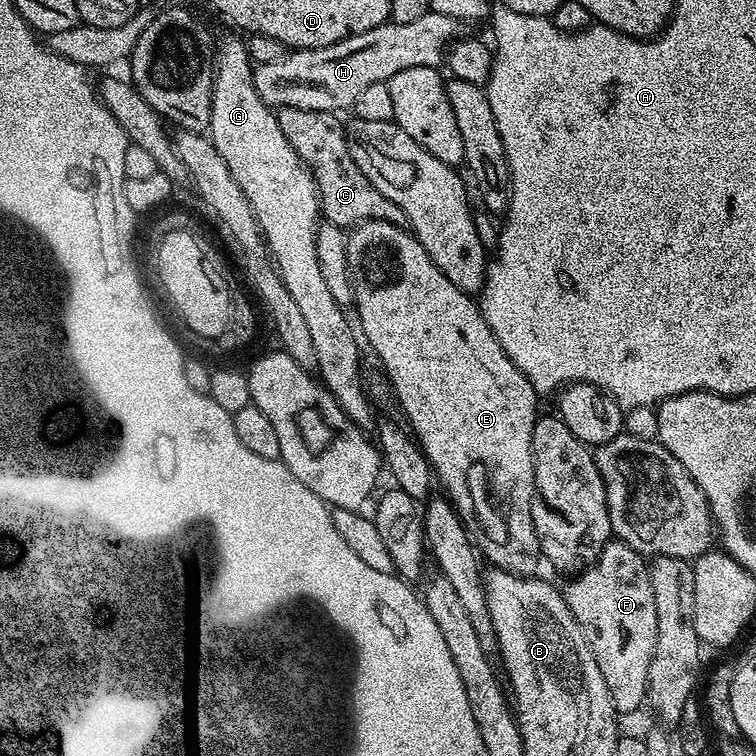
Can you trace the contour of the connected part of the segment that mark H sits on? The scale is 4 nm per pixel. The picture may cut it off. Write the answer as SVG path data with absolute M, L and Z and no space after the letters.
M426 11L420 18L409 25L385 22L374 26L374 30L366 30L362 34L347 36L336 44L321 48L302 48L281 55L280 59L265 64L256 64L252 69L254 90L258 90L258 98L269 108L301 108L302 110L322 110L339 113L340 108L351 109L352 103L370 86L370 82L387 82L394 74L411 68L436 68L446 60L446 49L452 41L461 35L461 21L446 14Z

